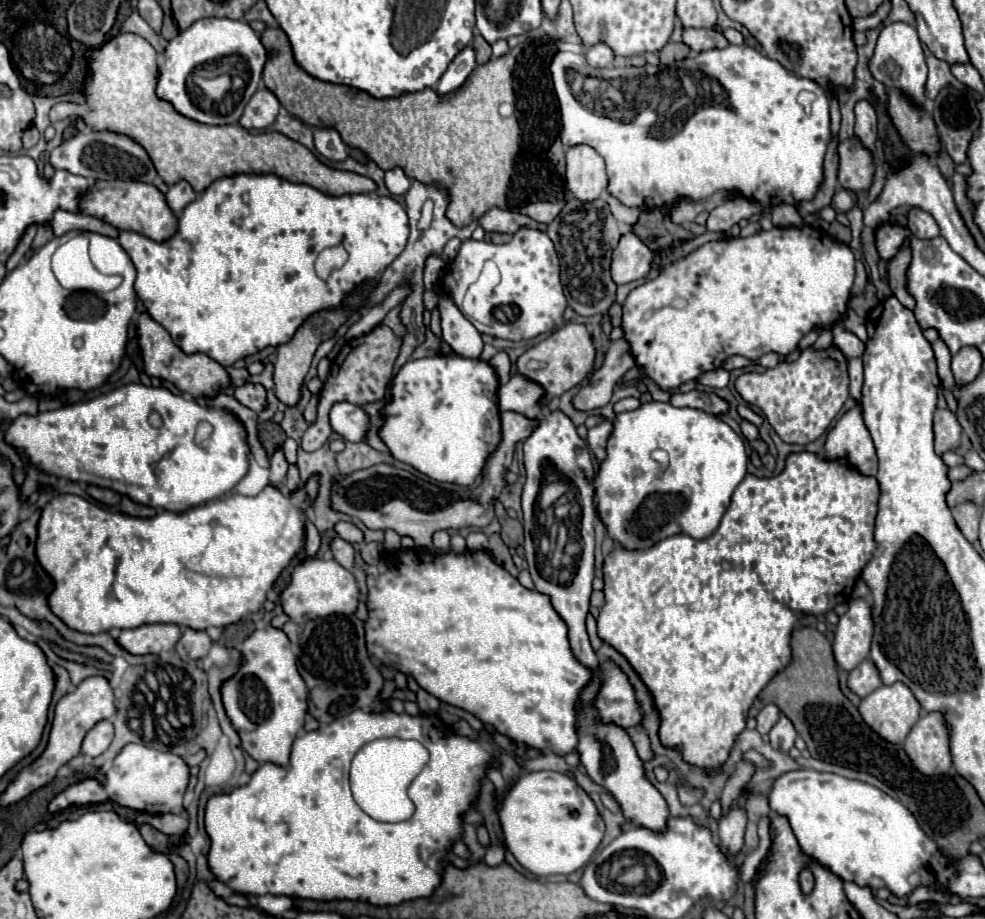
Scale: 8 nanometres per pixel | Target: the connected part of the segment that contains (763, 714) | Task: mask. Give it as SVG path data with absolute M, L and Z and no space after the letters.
M767 704L759 714L757 714L757 732L759 734L767 734L773 724L777 722L779 718L779 708L775 704Z

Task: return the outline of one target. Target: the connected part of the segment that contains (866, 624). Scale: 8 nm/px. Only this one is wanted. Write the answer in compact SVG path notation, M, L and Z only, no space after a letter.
M855 598L849 602L849 610L839 618L835 640L833 640L833 654L837 666L841 670L853 670L859 662L869 656L873 638L873 618L871 618L871 604L863 598Z

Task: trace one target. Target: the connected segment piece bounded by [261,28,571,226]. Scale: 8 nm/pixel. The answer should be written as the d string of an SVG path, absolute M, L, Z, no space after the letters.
M267 28L261 42L269 54L263 80L295 118L309 126L337 128L345 144L363 150L383 170L401 166L409 178L449 186L451 202L447 218L455 226L467 226L479 220L493 206L517 210L537 222L549 224L569 200L571 192L565 184L565 148L561 138L553 140L549 150L543 152L543 158L521 156L519 120L515 114L503 116L499 112L501 104L515 104L513 66L521 46L501 58L491 58L489 66L477 66L465 86L449 96L439 96L433 88L425 88L421 92L377 100L363 90L309 76L295 62L289 38L281 28Z

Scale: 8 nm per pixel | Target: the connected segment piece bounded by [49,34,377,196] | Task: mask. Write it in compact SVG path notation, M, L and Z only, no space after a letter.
M119 34L101 50L89 50L89 82L81 104L57 104L49 112L51 122L79 114L93 130L113 130L131 136L151 156L157 174L165 184L187 180L197 194L215 180L235 174L273 174L293 184L307 184L329 196L353 192L375 192L377 184L361 174L333 170L319 162L303 144L283 134L249 134L241 124L209 126L181 116L171 102L157 96L159 66L155 48L137 34Z

